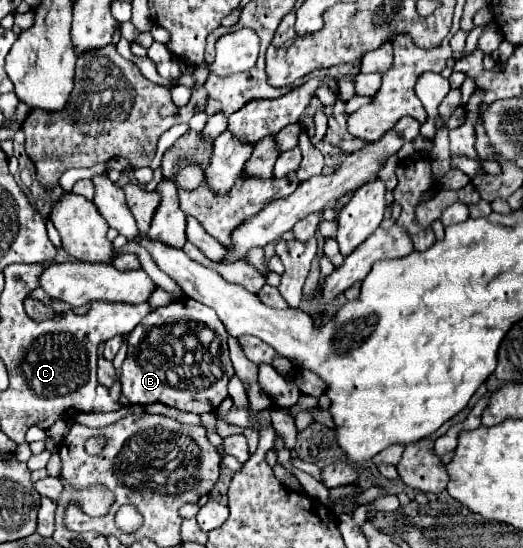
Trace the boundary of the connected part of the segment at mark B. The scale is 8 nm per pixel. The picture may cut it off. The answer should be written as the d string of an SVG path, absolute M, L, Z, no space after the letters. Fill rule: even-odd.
M189 298L159 310L161 314L153 312L153 322L137 324L129 336L129 352L121 366L123 394L133 404L161 402L165 406L195 414L215 412L217 406L225 400L227 382L233 376L225 326L211 308ZM177 324L201 324L201 330L209 328L213 332L213 342L207 344L207 348L201 344L201 350L193 350L191 340L195 338L179 332Z

